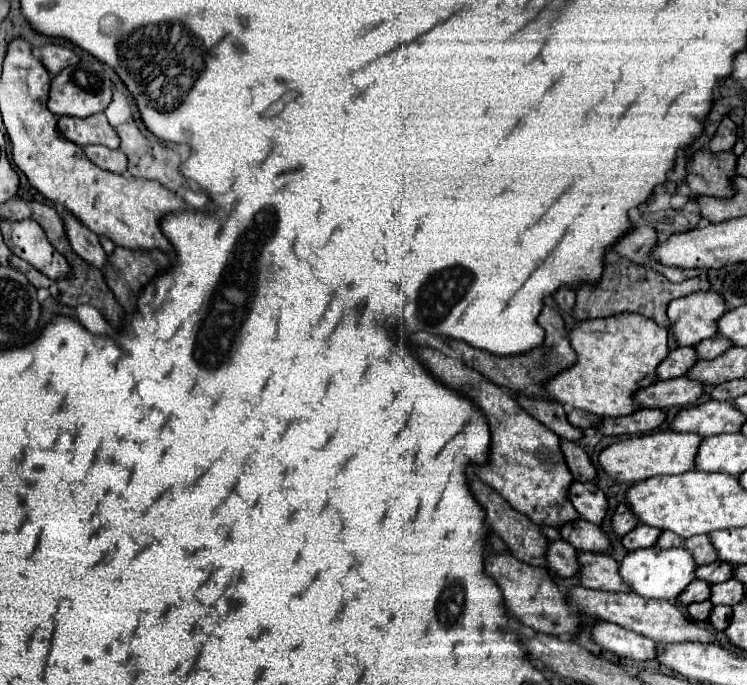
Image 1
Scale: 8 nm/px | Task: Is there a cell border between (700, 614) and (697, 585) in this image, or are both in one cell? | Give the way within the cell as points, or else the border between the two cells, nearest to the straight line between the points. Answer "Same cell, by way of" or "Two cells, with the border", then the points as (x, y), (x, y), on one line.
Two cells, with the border (686, 608), (690, 604), (705, 602), (706, 600), (709, 600)

